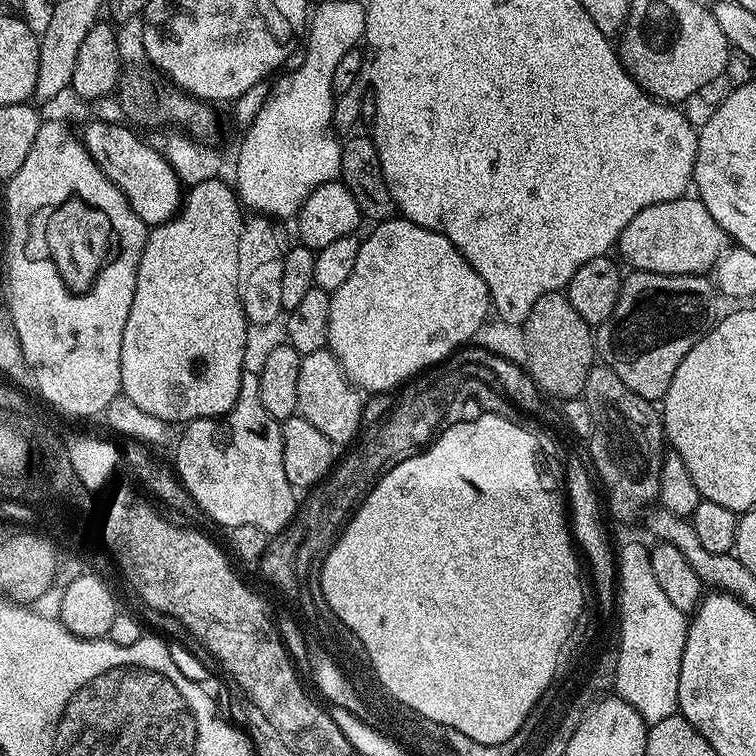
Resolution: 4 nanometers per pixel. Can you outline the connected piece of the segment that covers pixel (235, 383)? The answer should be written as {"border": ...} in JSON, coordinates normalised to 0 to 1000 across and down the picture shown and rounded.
{"border":[[[287,235],[250,247],[238,279],[197,306],[180,364],[177,399],[167,421],[167,437],[161,437],[163,528],[218,558],[298,550],[315,526],[325,491],[323,459],[331,430],[315,389],[315,315],[324,287],[317,286],[320,271],[311,247],[294,239]]]}

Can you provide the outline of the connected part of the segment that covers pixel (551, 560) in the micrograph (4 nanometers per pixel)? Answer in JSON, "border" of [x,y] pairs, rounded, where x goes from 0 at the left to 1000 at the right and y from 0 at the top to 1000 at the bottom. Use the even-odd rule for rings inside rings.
{"border":[[[630,556],[630,561],[614,561],[614,566],[593,571],[593,577],[587,577],[587,582],[566,598],[566,603],[540,608],[534,619],[524,619],[524,624],[519,624],[519,630],[497,646],[497,656],[492,656],[487,667],[474,669],[476,683],[463,683],[471,693],[450,705],[450,721],[439,722],[423,755],[429,775],[425,790],[430,800],[434,798],[433,808],[452,816],[452,823],[463,827],[467,839],[481,845],[505,907],[526,929],[585,956],[587,962],[614,967],[618,976],[655,981],[681,971],[689,960],[687,952],[693,942],[701,943],[704,926],[716,907],[726,905],[725,888],[735,873],[738,848],[761,833],[761,825],[775,804],[772,772],[767,769],[769,742],[759,724],[759,710],[746,694],[746,683],[741,683],[735,624],[725,619],[725,606],[714,599],[714,593],[709,593],[709,582],[704,582],[698,571],[688,571],[688,566],[667,561],[667,556]]]}

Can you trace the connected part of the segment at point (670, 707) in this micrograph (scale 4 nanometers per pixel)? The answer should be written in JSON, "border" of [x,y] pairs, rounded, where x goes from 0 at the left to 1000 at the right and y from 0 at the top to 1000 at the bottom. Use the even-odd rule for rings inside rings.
{"border":[[[825,720],[817,725],[817,810],[821,810],[813,919],[833,929],[861,960],[897,942],[897,886],[902,886],[902,860],[910,843],[911,816],[876,782],[860,749],[860,725],[852,720]]]}

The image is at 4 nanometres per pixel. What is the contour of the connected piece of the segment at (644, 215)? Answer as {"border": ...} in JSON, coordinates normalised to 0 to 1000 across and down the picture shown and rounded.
{"border":[[[901,262],[886,267],[870,267],[865,272],[854,272],[823,304],[817,319],[819,343],[827,351],[849,360],[864,360],[865,362],[897,362],[898,365],[929,365],[940,361],[946,356],[950,341],[966,325],[963,311],[939,288],[939,278],[923,262]]]}

